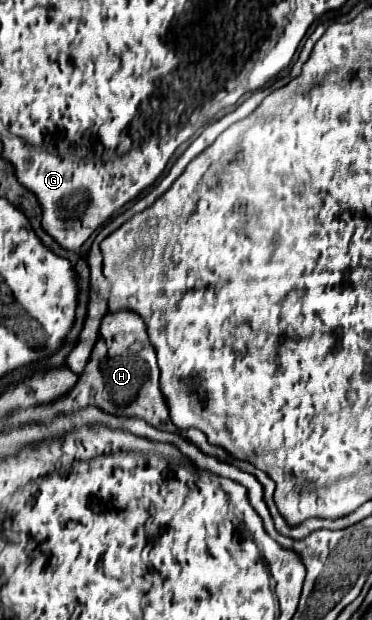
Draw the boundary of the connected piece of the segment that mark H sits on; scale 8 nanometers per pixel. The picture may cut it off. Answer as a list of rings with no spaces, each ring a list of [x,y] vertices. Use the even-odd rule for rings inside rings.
[[[116,311],[108,313],[102,321],[100,339],[94,347],[94,355],[86,365],[86,371],[78,379],[78,387],[66,397],[68,403],[58,401],[56,417],[78,413],[84,407],[98,407],[116,417],[144,419],[160,431],[180,433],[178,427],[168,419],[168,405],[160,389],[160,369],[154,355],[154,349],[148,341],[146,325],[134,311]]]

